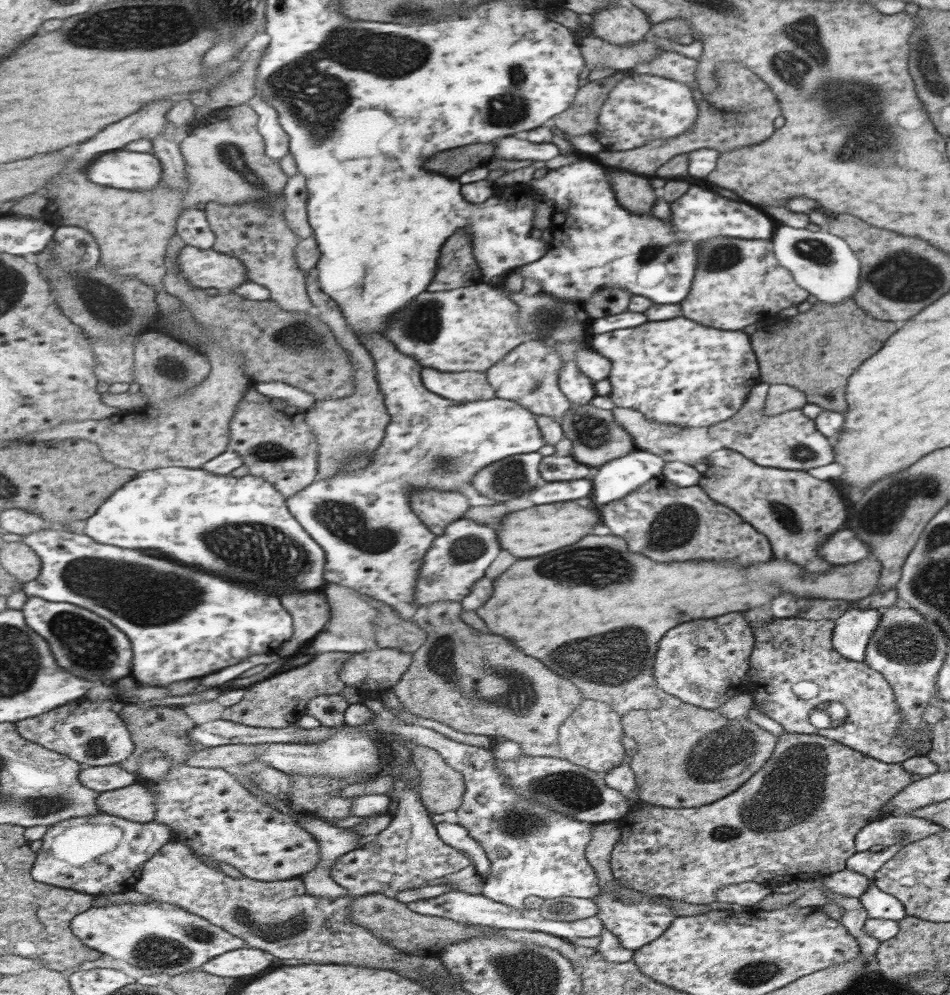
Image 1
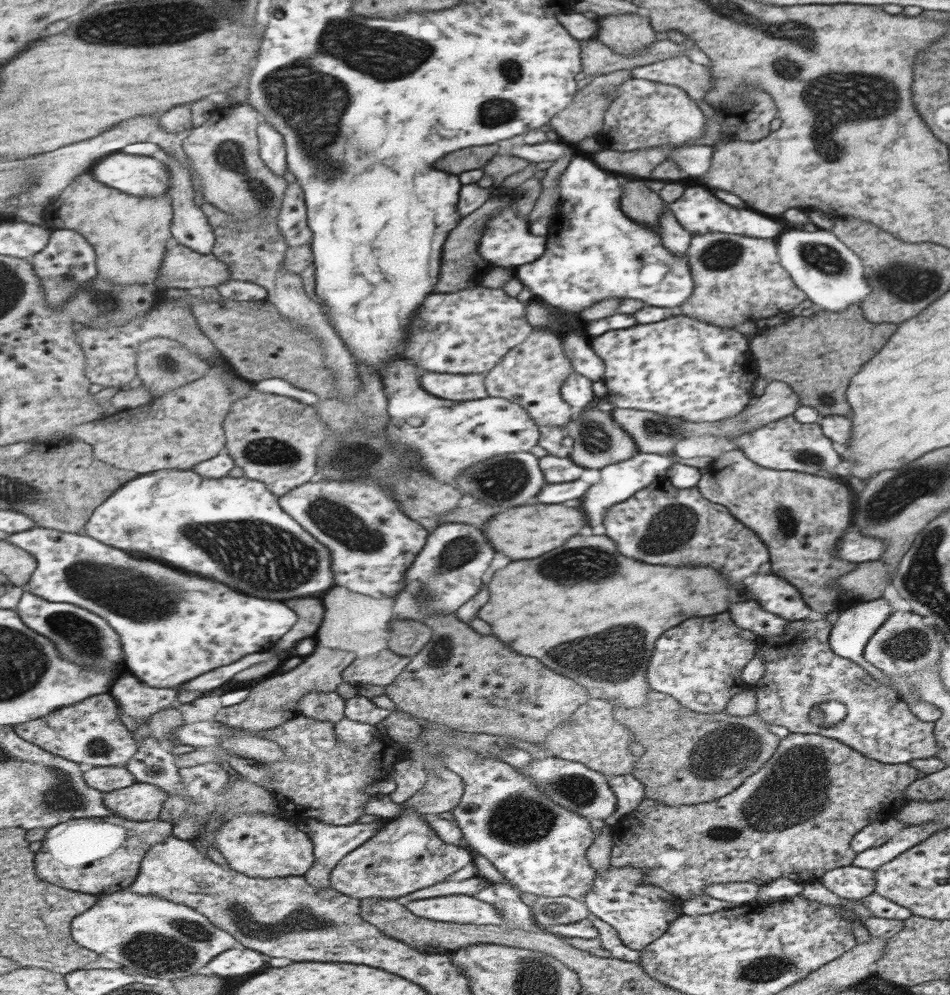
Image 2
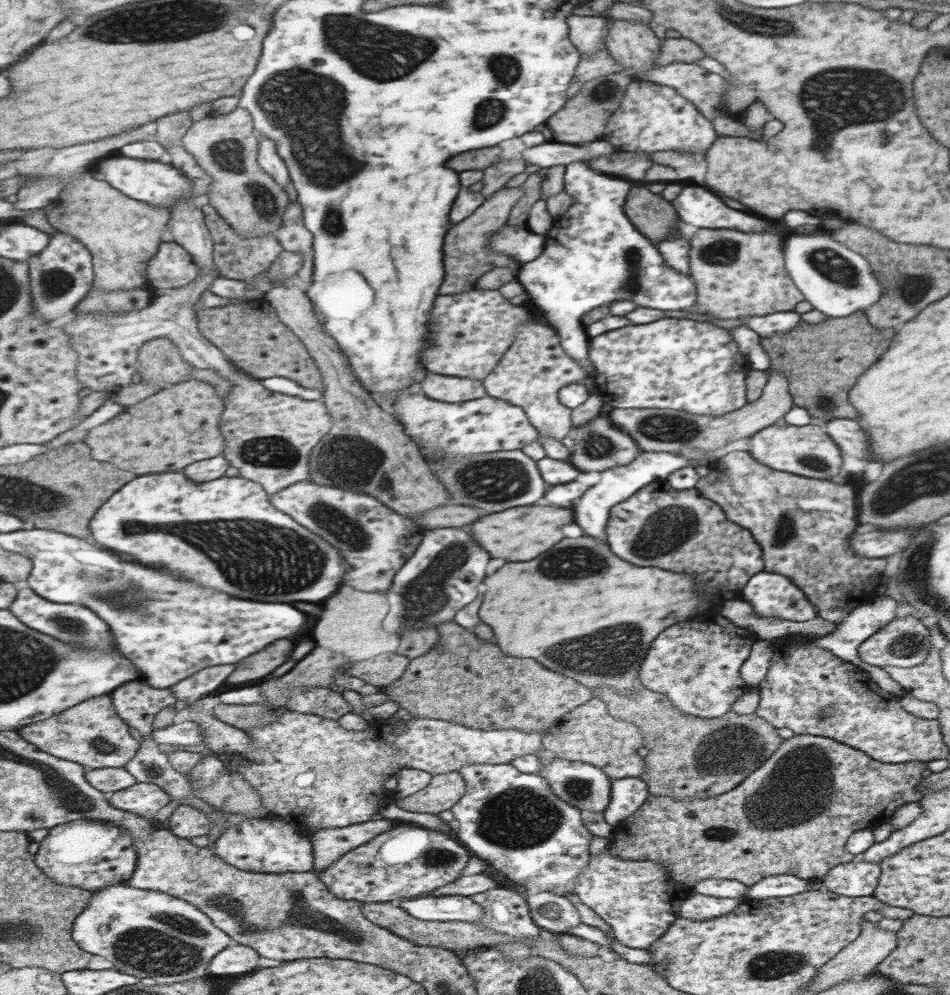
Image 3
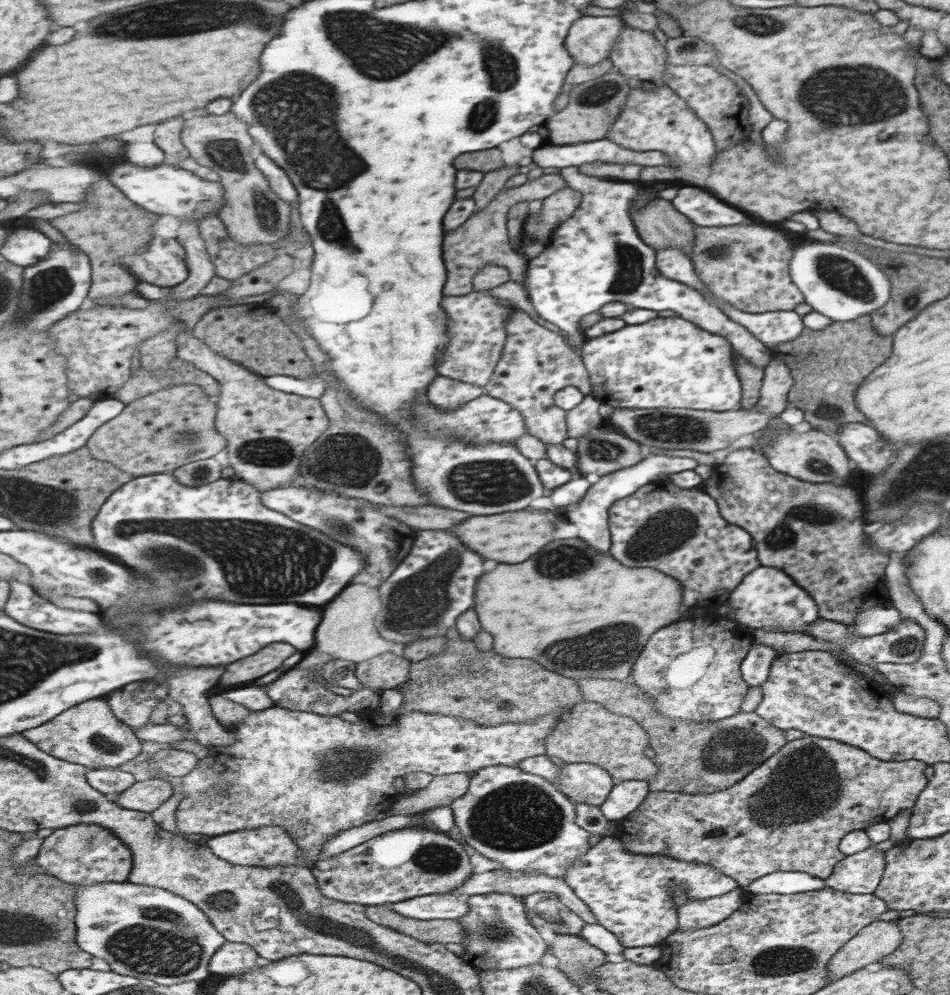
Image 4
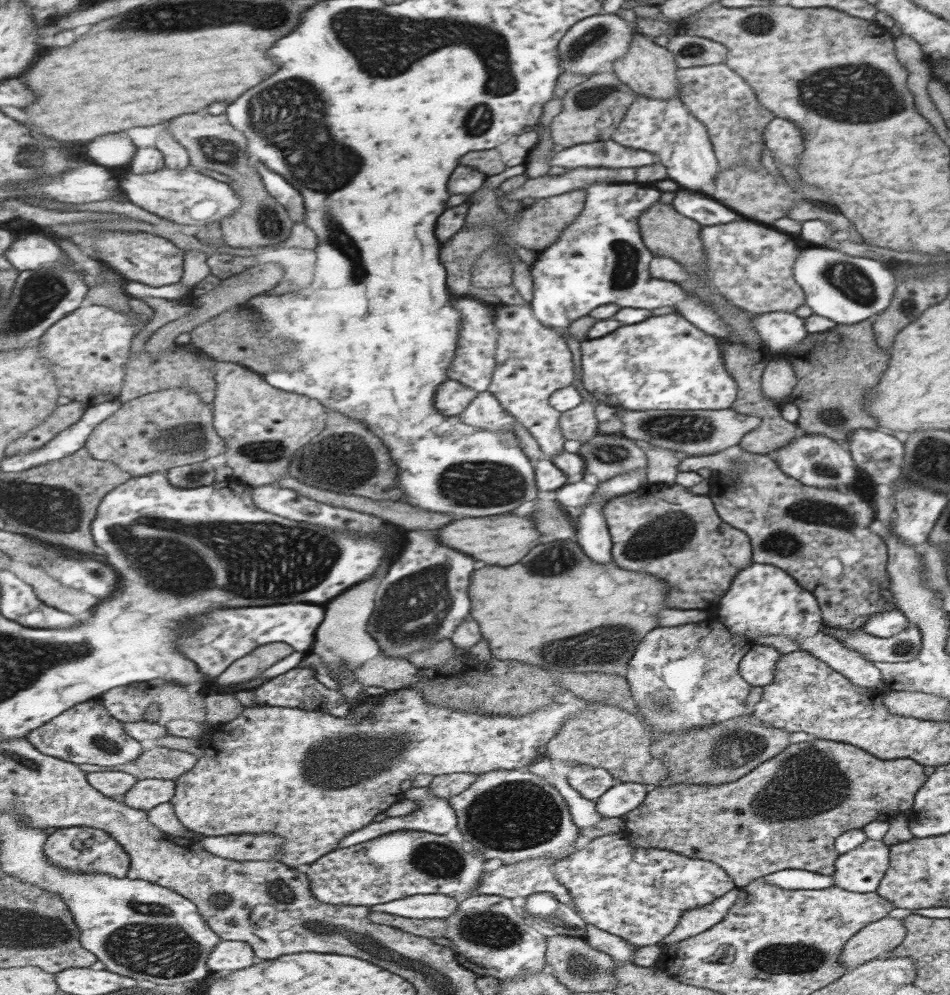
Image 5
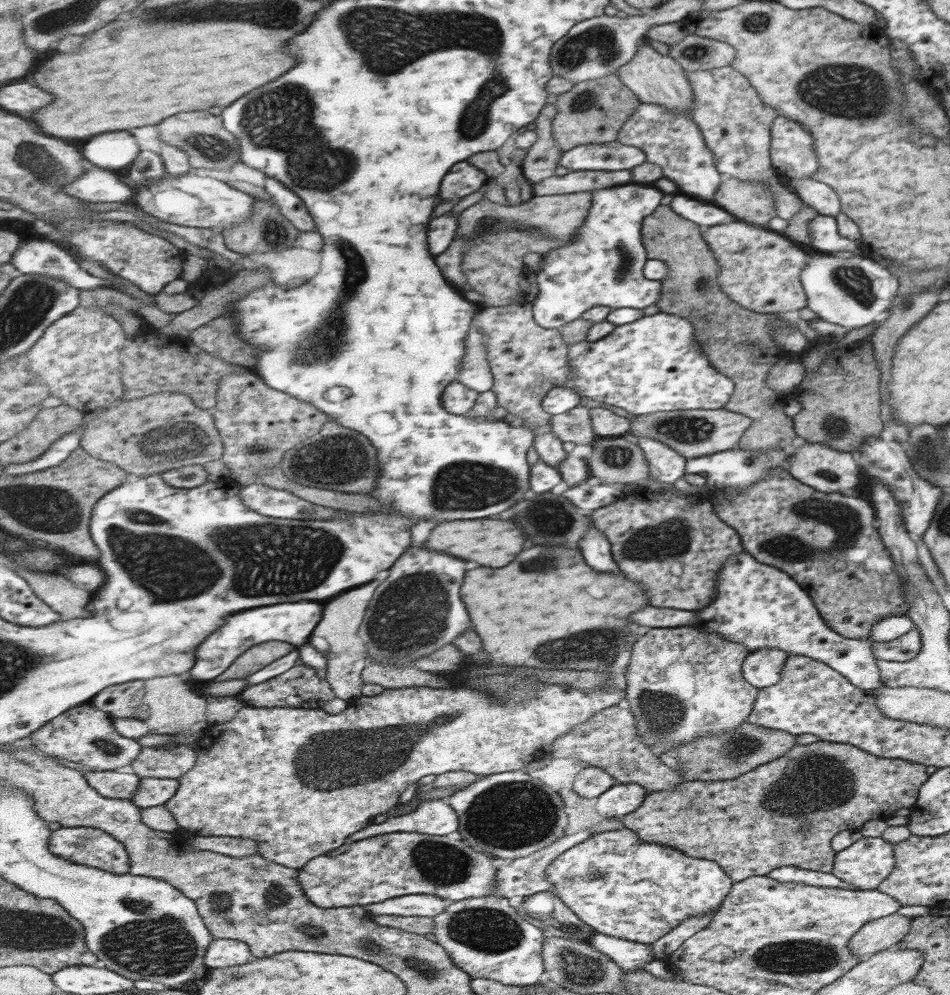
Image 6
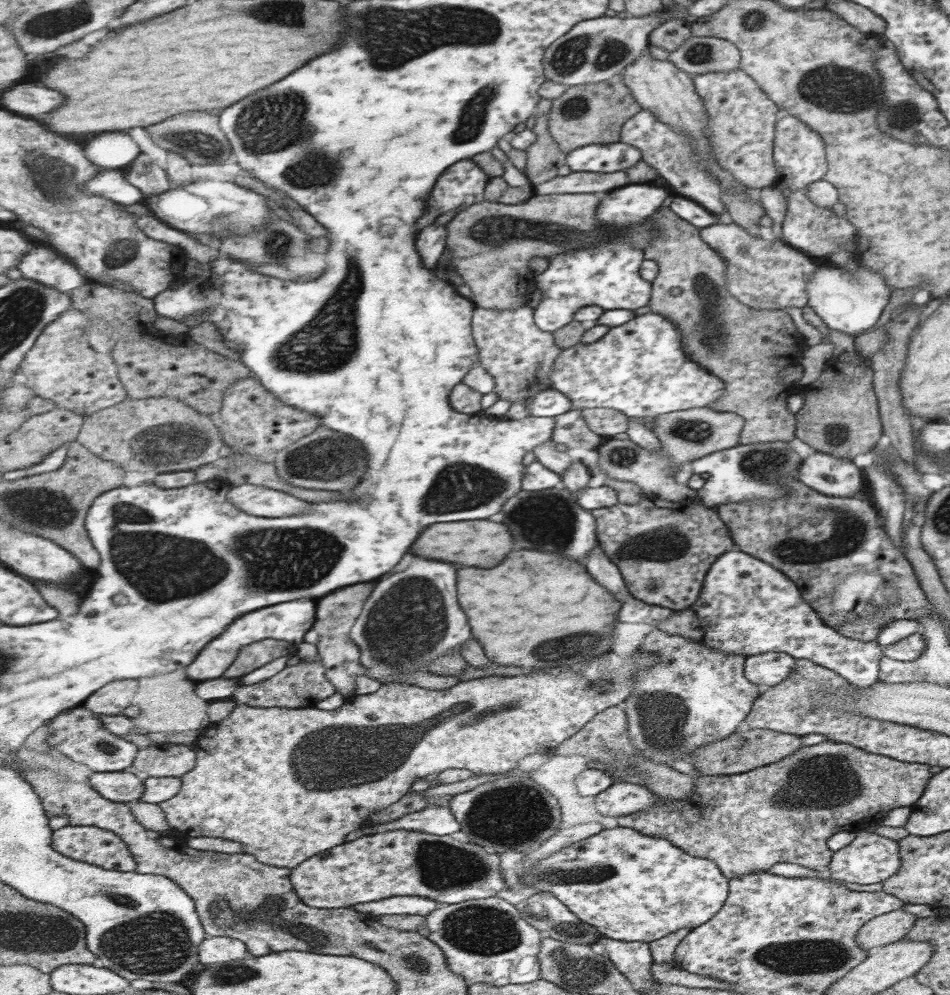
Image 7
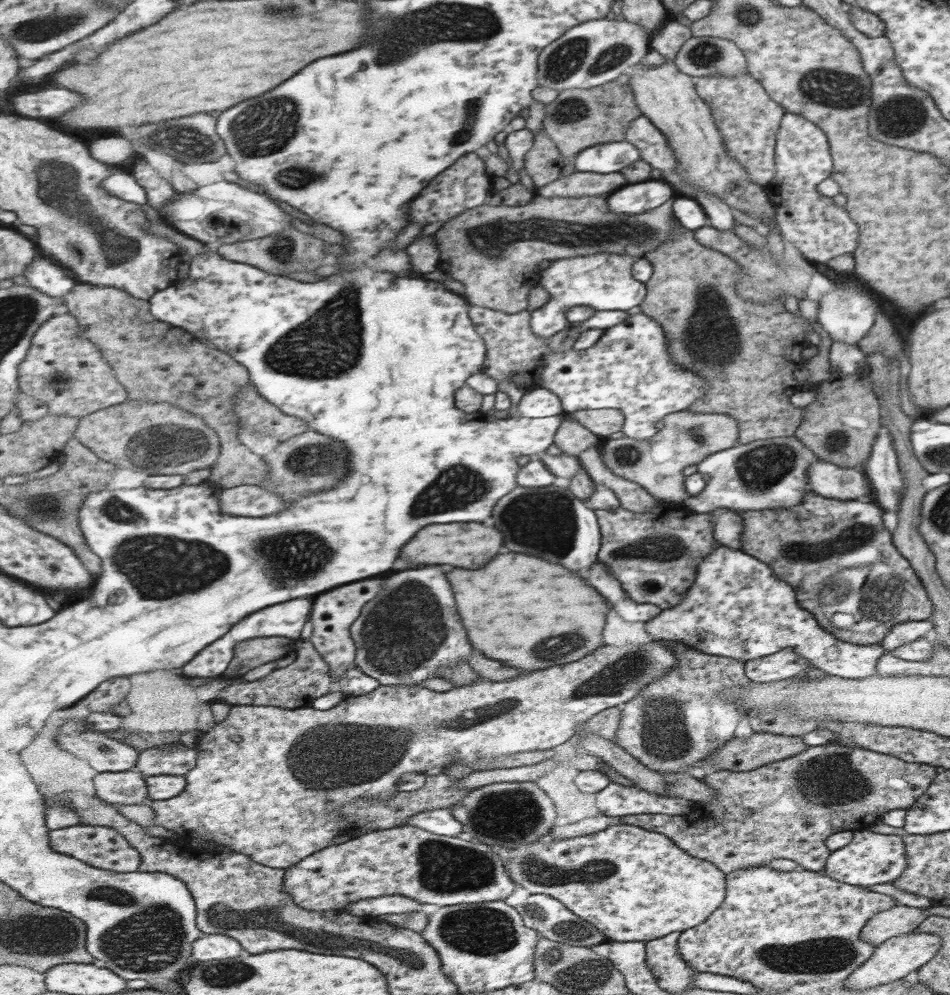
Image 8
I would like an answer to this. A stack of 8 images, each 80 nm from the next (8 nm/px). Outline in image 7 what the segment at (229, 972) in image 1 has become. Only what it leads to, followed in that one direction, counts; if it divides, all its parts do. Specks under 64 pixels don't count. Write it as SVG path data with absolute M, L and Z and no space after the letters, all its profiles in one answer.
M227 936L207 937L201 943L199 960L203 964L217 964L217 962L231 962L231 960L241 960L247 956L246 942Z

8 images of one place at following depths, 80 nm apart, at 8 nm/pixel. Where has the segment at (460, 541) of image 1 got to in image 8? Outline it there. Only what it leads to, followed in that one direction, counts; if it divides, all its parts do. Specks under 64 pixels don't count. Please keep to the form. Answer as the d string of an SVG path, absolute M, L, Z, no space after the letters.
M417 566L413 570L403 570L395 576L391 576L387 582L385 582L385 590L370 600L365 608L363 608L363 614L353 624L351 633L353 634L353 640L355 640L357 646L356 664L364 674L370 675L372 678L378 679L379 683L383 686L419 686L423 680L429 680L429 678L439 677L439 670L443 668L451 668L454 664L462 663L463 661L468 662L469 656L473 654L473 646L469 642L469 634L467 634L467 628L457 612L457 602L455 602L455 592L449 584L449 578L445 574L445 570L441 566Z

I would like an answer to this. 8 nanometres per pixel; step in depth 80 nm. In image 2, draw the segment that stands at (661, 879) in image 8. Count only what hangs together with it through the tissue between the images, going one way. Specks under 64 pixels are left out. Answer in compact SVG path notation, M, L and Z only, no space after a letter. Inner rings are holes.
M615 868L595 871L591 889L581 898L589 912L608 924L618 936L623 946L640 951L653 942L669 928L673 921L681 916L681 900L653 885L643 883L642 868ZM731 882L720 883L715 885L707 885L704 894L711 898L723 899L730 902L733 907L743 909L753 904L758 896L759 886L751 884L751 882Z

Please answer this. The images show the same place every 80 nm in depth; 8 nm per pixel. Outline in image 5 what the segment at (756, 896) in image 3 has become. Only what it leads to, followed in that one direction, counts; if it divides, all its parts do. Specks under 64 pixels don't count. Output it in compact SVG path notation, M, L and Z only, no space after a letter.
M795 868L778 870L777 872L766 874L760 879L782 890L820 890L833 886L830 876Z

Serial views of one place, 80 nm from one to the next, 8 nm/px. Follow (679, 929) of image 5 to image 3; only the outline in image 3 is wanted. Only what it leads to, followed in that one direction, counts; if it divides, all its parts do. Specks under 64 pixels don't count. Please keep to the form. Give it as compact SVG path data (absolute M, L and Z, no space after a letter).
M695 893L682 900L678 916L694 921L709 920L730 913L740 904L739 898L713 898Z

